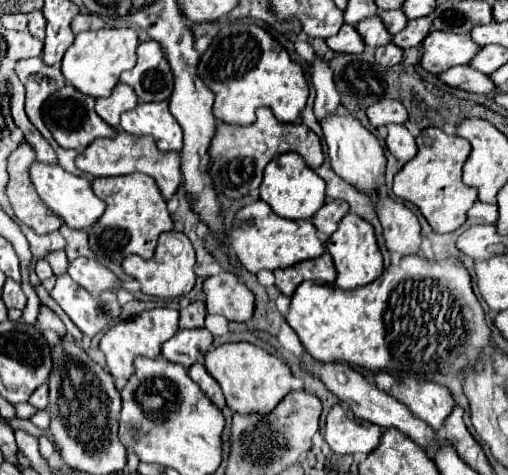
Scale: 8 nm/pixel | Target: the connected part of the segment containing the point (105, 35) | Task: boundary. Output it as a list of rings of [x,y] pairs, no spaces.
[[[102,28],[96,32],[80,32],[62,58],[62,74],[76,90],[88,96],[108,96],[120,74],[136,64],[136,48],[138,34],[132,28]]]

